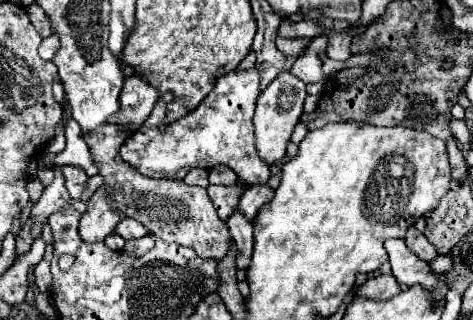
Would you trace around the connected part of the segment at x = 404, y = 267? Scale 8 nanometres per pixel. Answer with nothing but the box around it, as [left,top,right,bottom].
[385,239,447,301]

